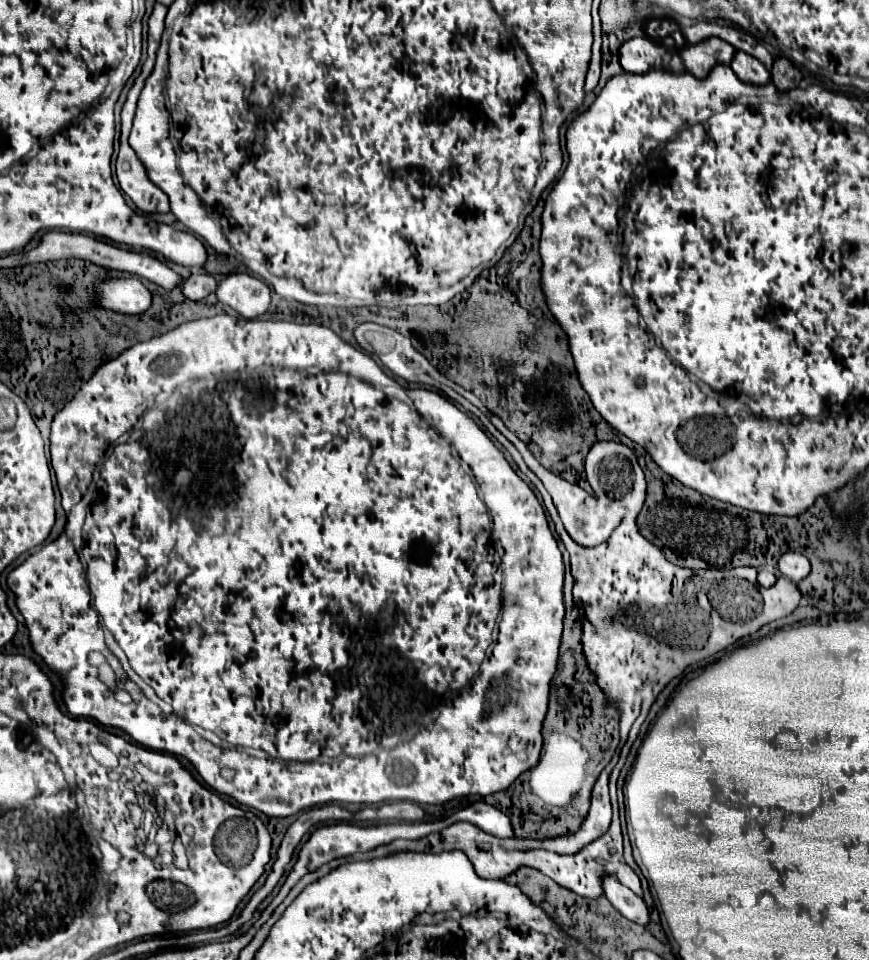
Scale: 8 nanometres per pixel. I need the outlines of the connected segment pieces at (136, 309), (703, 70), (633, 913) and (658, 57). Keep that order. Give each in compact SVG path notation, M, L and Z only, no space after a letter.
M137 276L107 280L99 284L95 292L103 308L117 308L117 312L125 314L141 314L151 306L151 292Z
M711 36L697 44L685 46L681 50L681 58L685 62L687 72L691 72L697 78L705 78L715 64L729 64L729 60L733 58L733 52L735 48L729 42L717 36Z
M605 874L605 876L601 876L601 886L603 886L603 892L609 898L609 902L625 918L629 918L641 926L645 926L649 922L649 910L647 910L643 898L629 892L629 888L625 888L617 878L613 878L611 874Z
M631 38L621 46L619 60L625 72L645 74L663 68L663 48L649 38Z

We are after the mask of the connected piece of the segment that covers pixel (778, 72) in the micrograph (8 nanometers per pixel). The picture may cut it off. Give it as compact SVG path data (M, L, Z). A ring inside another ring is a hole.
M775 58L773 68L771 68L771 82L781 92L797 88L801 82L801 70L787 58Z

